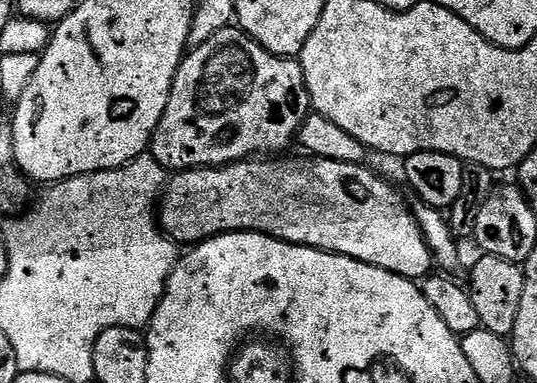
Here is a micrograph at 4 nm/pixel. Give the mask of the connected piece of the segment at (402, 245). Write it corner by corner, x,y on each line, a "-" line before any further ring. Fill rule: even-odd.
262,157
257,161
196,167
171,174
160,196
160,210
156,215
162,230
178,245
197,245
230,231
259,231
261,235
283,239
285,243
298,243
301,247
314,247
317,251
347,255
415,281
422,281
430,267
435,266
417,214
412,207
410,211
405,197
388,180
369,171
369,166
338,157
282,158
286,157

